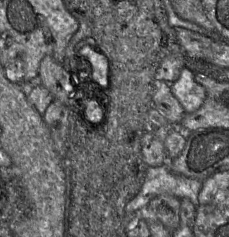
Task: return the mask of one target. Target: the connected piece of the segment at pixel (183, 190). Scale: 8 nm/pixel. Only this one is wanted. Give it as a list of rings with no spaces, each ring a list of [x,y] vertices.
[[[168,162],[157,167],[148,167],[140,192],[125,207],[126,215],[145,212],[149,202],[161,194],[169,194],[179,199],[188,198],[196,207],[202,182],[175,174]]]

